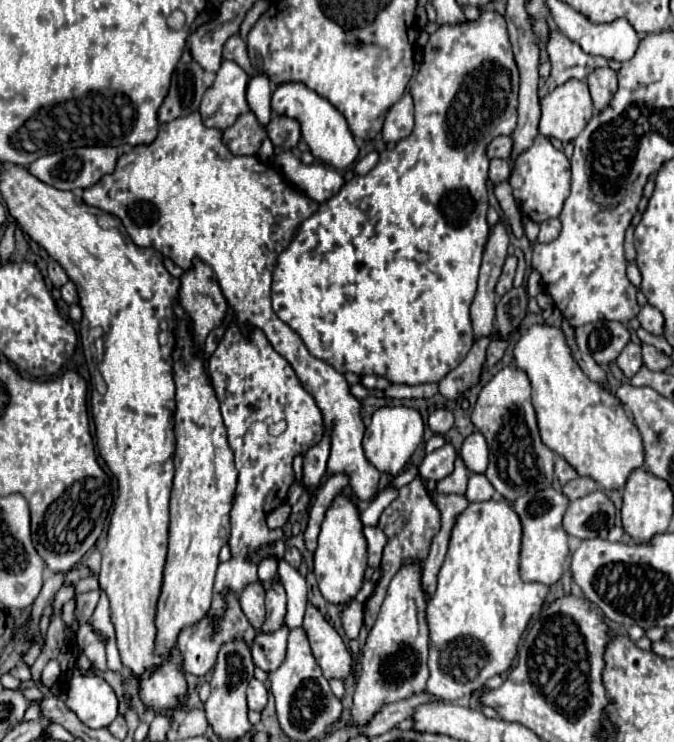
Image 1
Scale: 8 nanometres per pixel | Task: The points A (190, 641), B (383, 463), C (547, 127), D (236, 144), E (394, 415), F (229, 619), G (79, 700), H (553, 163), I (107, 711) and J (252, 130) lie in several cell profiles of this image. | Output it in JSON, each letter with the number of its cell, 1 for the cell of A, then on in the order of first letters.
{"A":1,"B":2,"C":3,"D":4,"E":2,"F":1,"G":5,"H":6,"I":5,"J":4}

